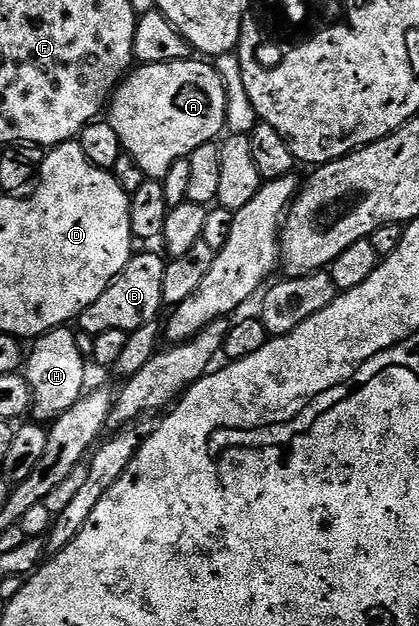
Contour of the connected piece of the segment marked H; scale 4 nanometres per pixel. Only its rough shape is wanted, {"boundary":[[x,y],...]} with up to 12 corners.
{"boundary":[[71,328],[31,342],[31,416],[51,423],[85,392]]}

